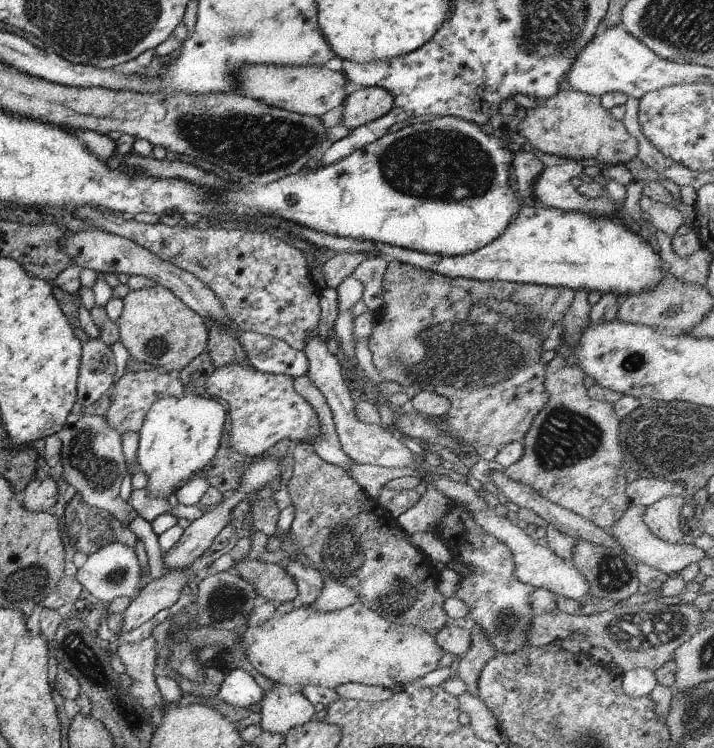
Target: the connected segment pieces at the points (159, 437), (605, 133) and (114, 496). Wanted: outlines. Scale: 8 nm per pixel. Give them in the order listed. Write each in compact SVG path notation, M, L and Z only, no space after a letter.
M188 392L181 397L161 398L160 401L150 407L146 418L142 418L143 425L138 431L140 444L137 452L139 468L148 479L147 492L150 498L170 498L190 480L196 479L193 477L211 464L223 437L225 418L226 410L218 401Z
M566 84L552 98L536 99L539 108L522 109L519 116L513 118L510 128L520 129L534 148L546 154L557 154L571 160L593 158L604 164L618 165L637 158L639 146L644 139L638 139L628 132L623 121L615 119L610 110L602 106L601 98L577 91L566 90Z
M77 408L68 415L65 427L56 435L63 444L59 457L68 484L74 486L88 504L109 511L129 525L138 514L120 498L120 486L127 469L118 431L109 426L104 416L88 415Z

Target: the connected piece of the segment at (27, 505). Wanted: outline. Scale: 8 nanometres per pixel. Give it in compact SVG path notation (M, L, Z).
M54 476L40 481L30 481L20 496L24 508L35 513L51 512L51 508L56 504L56 496L58 496L56 488L57 482Z

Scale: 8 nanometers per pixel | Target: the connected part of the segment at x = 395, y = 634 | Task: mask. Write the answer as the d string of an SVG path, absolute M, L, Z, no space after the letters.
M364 602L325 613L296 606L290 613L274 616L262 626L248 628L244 634L244 640L249 660L262 676L274 683L301 687L307 684L318 684L318 686L334 689L339 684L360 682L366 686L390 688L395 692L402 690L405 685L410 685L410 682L426 676L428 672L436 670L440 660L446 654L430 633L392 624L375 610L364 606Z

